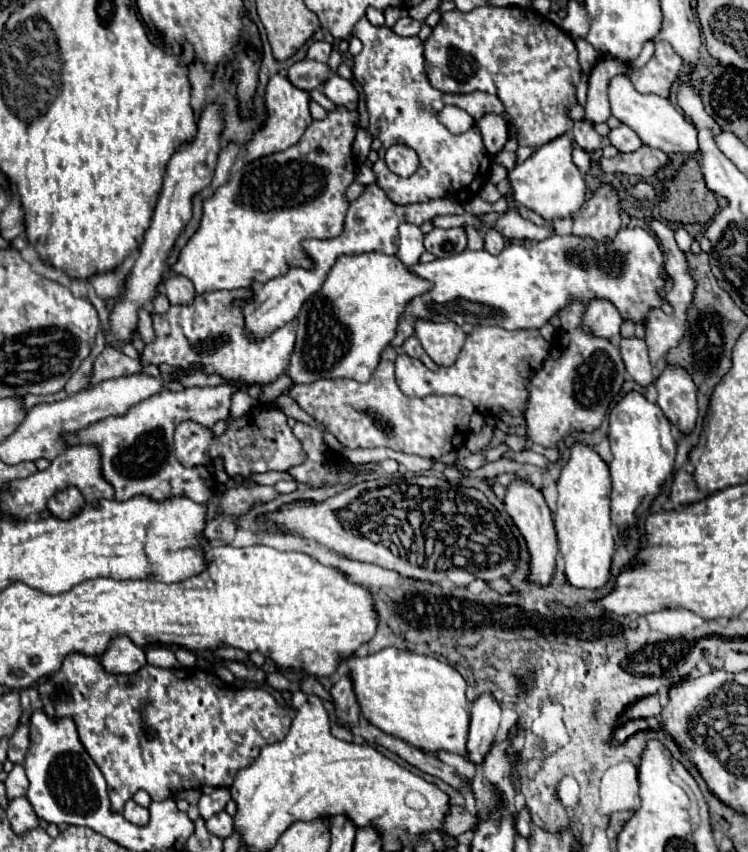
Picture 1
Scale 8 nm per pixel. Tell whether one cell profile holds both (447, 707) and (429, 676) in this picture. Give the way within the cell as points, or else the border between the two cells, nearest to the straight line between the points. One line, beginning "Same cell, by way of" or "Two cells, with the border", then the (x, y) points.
Same cell, by way of (437, 692)

